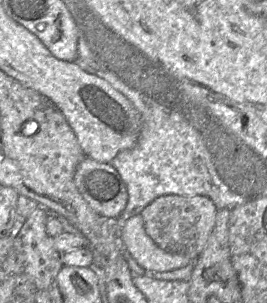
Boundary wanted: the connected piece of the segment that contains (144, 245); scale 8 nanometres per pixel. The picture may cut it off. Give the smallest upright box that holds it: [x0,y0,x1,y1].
[119,214,194,273]

